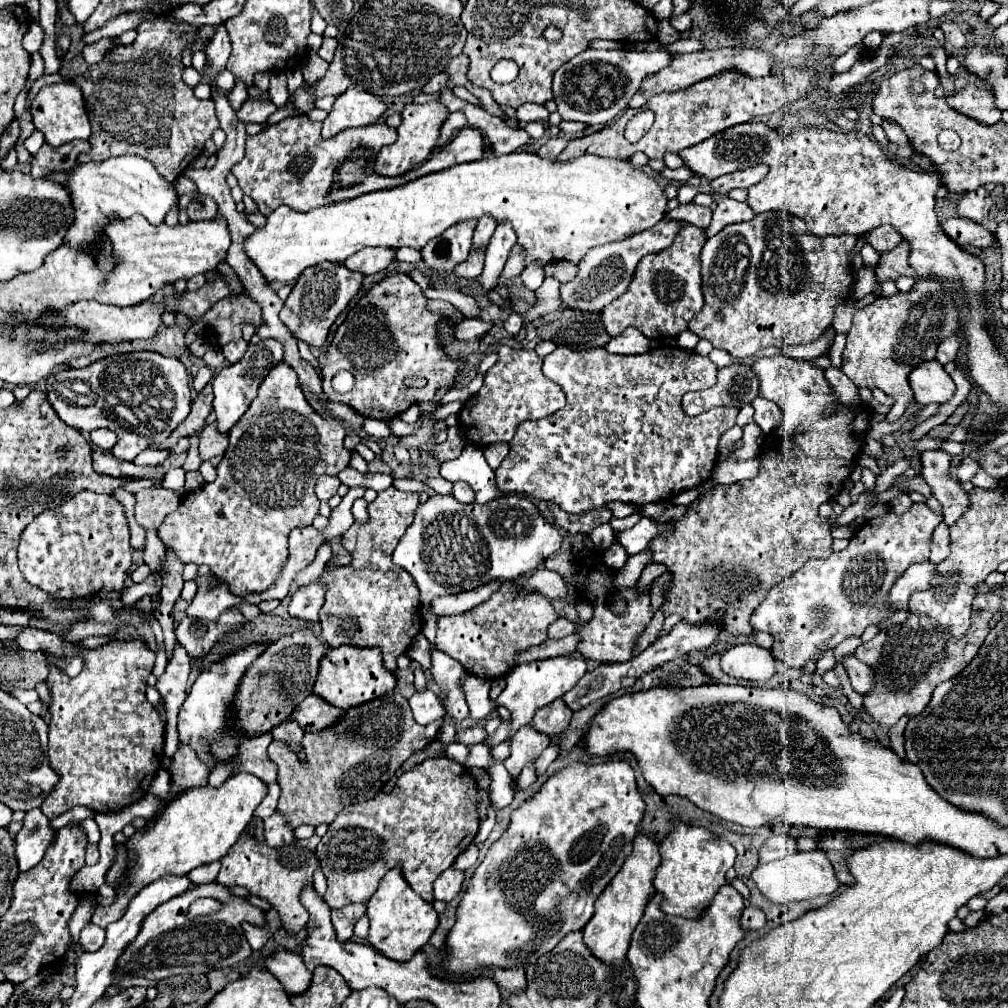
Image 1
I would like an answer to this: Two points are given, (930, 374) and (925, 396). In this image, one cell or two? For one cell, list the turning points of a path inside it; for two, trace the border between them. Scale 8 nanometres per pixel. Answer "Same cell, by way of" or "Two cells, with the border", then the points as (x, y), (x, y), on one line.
Same cell, by way of (933, 386)

